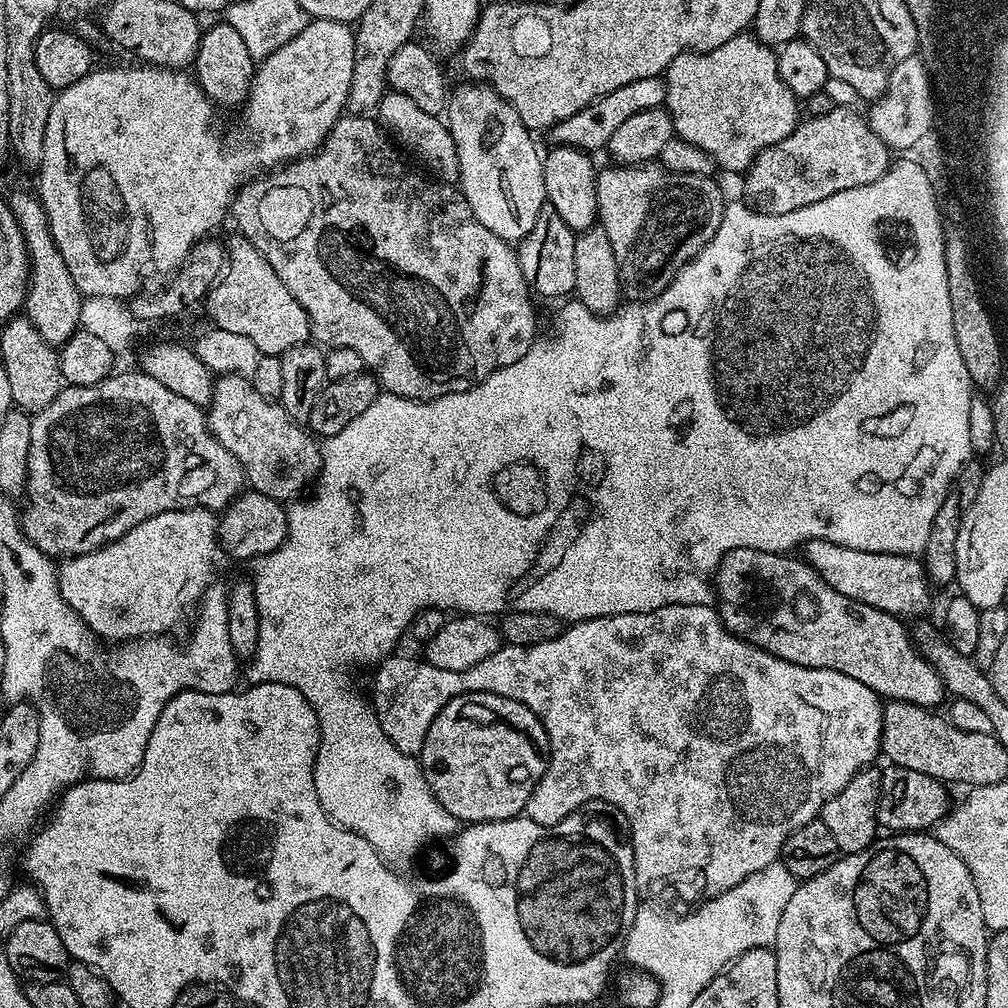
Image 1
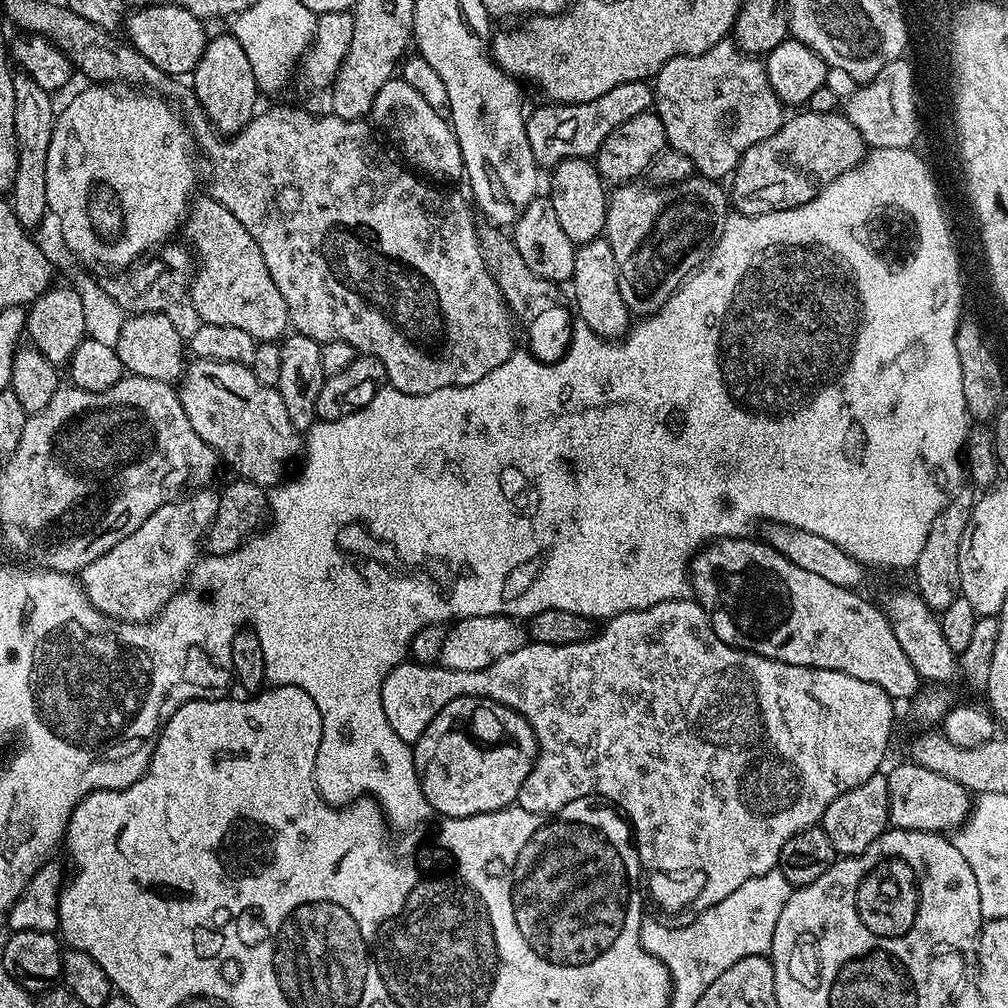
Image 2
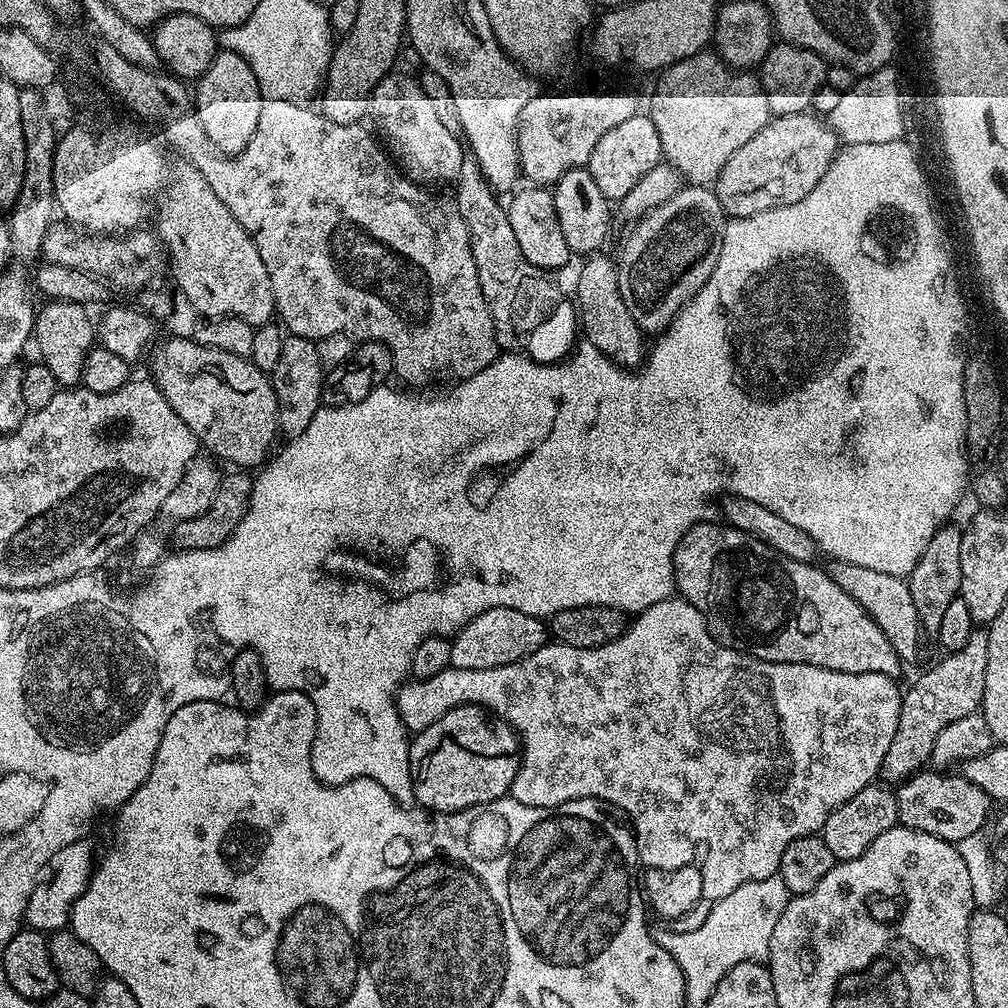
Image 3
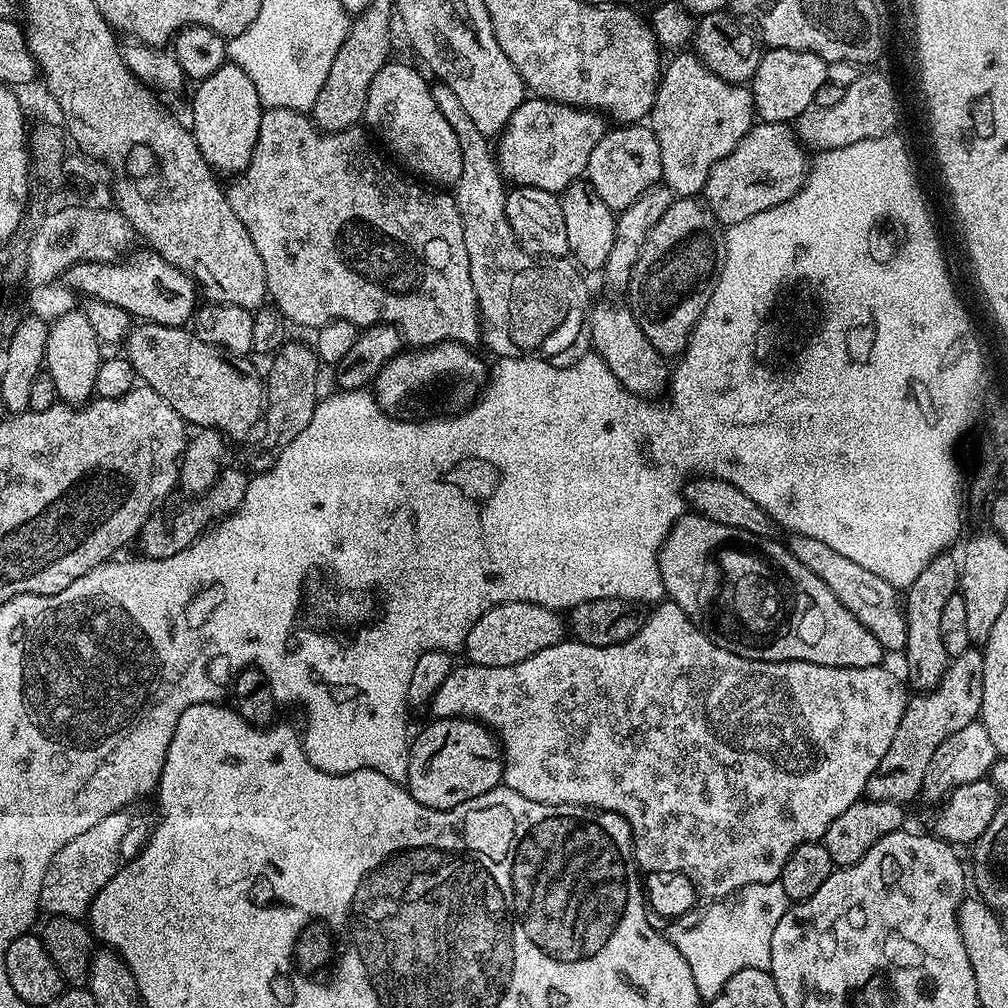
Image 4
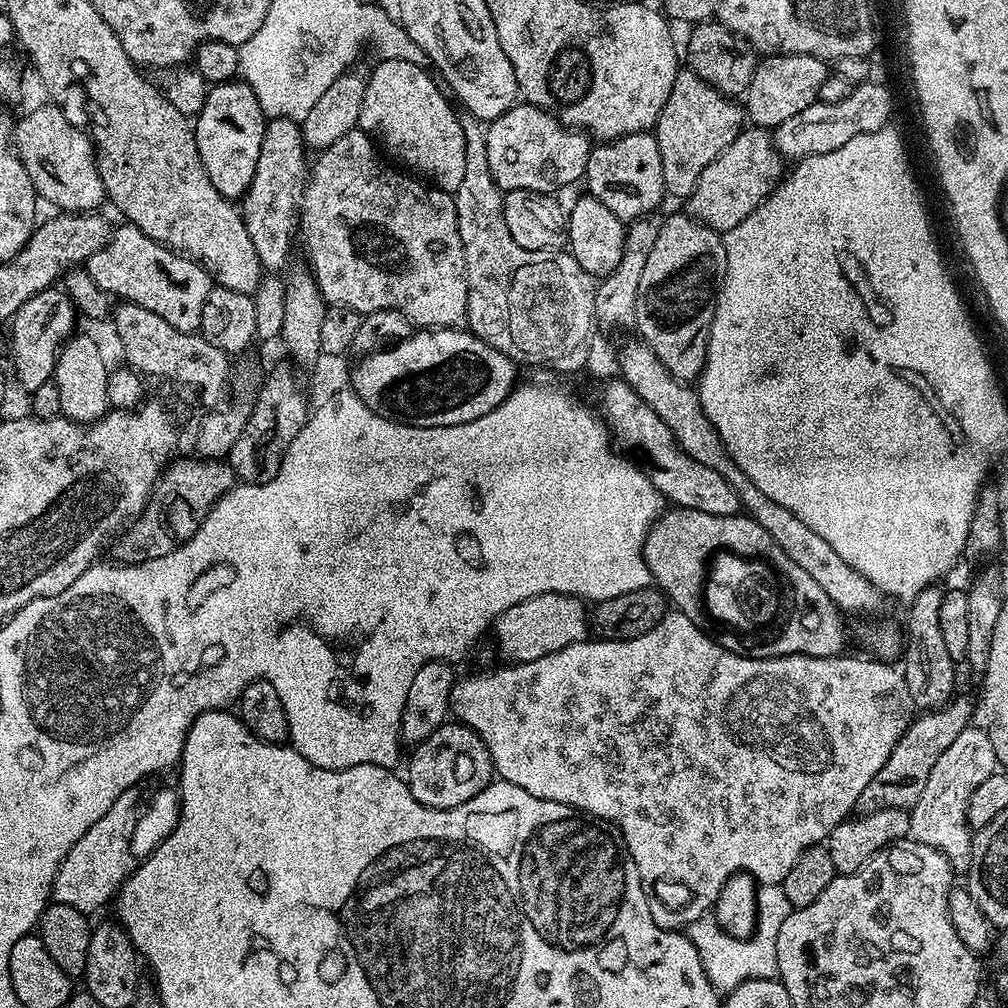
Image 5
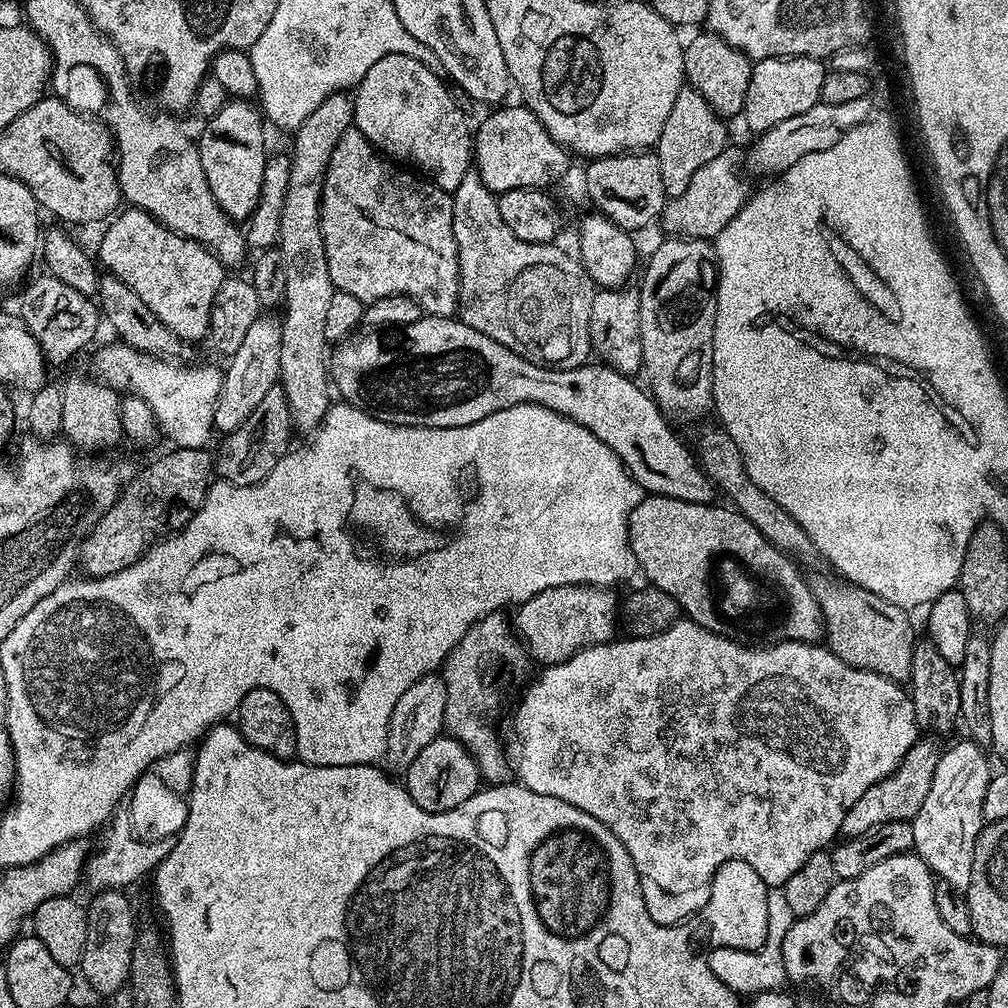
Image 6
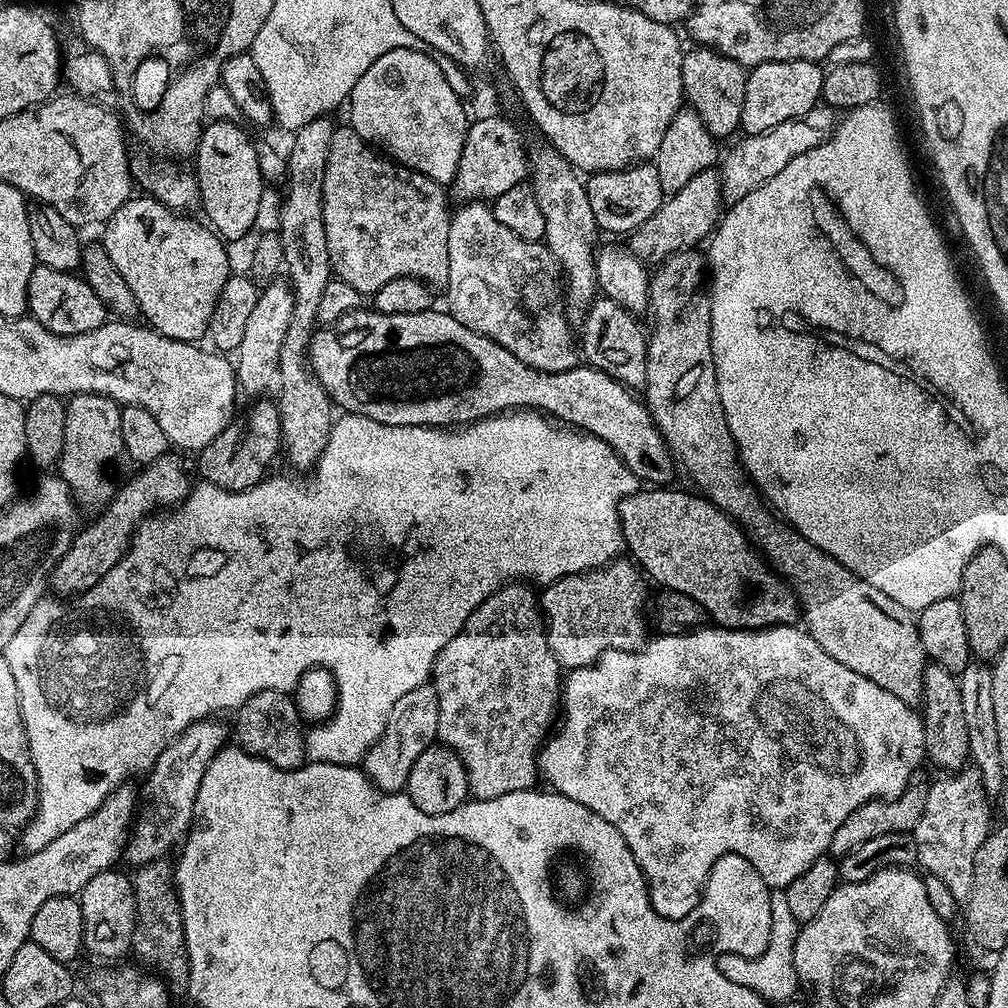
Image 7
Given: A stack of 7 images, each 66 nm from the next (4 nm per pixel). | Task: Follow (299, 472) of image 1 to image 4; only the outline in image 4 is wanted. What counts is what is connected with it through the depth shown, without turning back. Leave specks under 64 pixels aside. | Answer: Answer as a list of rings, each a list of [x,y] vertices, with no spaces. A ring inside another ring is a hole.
[[[145,321],[130,330],[125,346],[125,357],[134,366],[137,377],[169,402],[185,423],[223,431],[231,441],[251,437],[261,423],[266,403],[261,377],[259,380],[254,373],[244,372],[229,353],[202,341],[195,331]]]

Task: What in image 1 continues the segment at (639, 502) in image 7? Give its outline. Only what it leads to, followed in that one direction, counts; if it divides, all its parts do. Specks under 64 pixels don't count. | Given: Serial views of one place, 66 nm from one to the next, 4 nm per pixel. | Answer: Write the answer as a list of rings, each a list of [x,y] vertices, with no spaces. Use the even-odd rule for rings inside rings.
[[[739,548],[738,550],[730,550],[720,559],[720,565],[714,573],[714,600],[718,605],[720,621],[724,623],[724,627],[733,632],[740,640],[745,640],[748,644],[762,649],[763,652],[769,652],[771,656],[782,658],[786,662],[794,662],[798,666],[806,666],[807,668],[821,668],[822,670],[834,670],[838,674],[846,674],[846,678],[854,678],[857,682],[862,682],[862,686],[870,686],[870,690],[874,690],[876,695],[885,701],[901,700],[907,704],[917,704],[920,708],[935,709],[937,707],[935,704],[943,696],[946,696],[946,689],[940,680],[940,675],[928,665],[928,661],[918,651],[917,645],[910,641],[909,631],[907,634],[903,626],[900,625],[903,623],[897,617],[891,616],[889,612],[883,612],[877,608],[866,606],[857,600],[846,598],[846,594],[838,594],[838,590],[830,587],[803,559],[791,560],[792,558],[791,555],[778,552]]]

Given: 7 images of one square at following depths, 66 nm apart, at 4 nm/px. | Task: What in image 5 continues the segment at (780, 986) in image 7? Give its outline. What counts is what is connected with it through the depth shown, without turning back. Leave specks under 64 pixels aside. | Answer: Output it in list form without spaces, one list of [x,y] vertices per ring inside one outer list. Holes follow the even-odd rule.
[[[760,884],[756,889],[757,914],[756,931],[748,939],[732,937],[719,927],[711,915],[705,914],[693,924],[687,925],[686,936],[698,952],[698,958],[704,967],[706,978],[712,983],[713,988],[721,994],[734,991],[742,982],[753,980],[754,978],[773,979],[778,973],[778,933],[782,931],[782,922],[792,913],[792,903],[790,898],[786,898],[786,890],[783,884]]]

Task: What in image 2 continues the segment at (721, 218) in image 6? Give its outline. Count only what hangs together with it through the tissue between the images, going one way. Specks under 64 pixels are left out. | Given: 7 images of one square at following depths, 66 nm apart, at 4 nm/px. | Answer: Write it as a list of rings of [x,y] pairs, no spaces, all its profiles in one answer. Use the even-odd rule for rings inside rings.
[[[800,110],[797,116],[789,115],[784,125],[770,138],[750,146],[746,154],[738,162],[735,172],[730,177],[730,204],[739,215],[761,216],[771,212],[781,212],[802,206],[810,202],[834,178],[846,174],[854,166],[858,166],[866,155],[866,145],[862,134],[848,121],[847,115],[839,111],[830,114],[818,114],[807,110]]]

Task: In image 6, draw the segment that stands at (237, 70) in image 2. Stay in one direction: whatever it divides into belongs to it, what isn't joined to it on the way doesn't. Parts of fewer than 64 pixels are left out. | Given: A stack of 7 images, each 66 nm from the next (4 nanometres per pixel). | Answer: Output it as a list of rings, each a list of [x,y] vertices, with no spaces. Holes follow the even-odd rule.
[[[232,98],[222,106],[222,110],[207,117],[205,124],[208,125],[204,133],[198,136],[198,147],[202,170],[206,172],[206,182],[210,184],[210,194],[229,219],[235,222],[247,221],[258,206],[264,185],[265,121],[255,103],[244,98]]]

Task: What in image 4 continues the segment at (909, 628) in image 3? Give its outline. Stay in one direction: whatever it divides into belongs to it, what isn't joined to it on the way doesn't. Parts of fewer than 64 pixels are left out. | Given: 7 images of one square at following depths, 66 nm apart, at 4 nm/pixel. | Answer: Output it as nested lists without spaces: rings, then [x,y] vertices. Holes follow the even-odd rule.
[[[799,534],[789,535],[788,538],[788,551],[794,554],[794,558],[798,558],[798,562],[802,562],[802,566],[806,566],[806,570],[810,570],[810,574],[818,574],[818,578],[830,586],[834,598],[838,598],[838,602],[842,602],[842,606],[846,606],[846,610],[850,610],[850,614],[854,614],[854,618],[858,618],[858,622],[862,622],[862,626],[866,626],[866,630],[878,638],[885,653],[903,653],[907,624],[902,596],[897,588],[886,582],[886,578],[878,578],[878,574],[866,570],[866,566],[858,566],[858,562],[838,554],[838,550],[826,546],[826,542],[818,542],[818,538]]]

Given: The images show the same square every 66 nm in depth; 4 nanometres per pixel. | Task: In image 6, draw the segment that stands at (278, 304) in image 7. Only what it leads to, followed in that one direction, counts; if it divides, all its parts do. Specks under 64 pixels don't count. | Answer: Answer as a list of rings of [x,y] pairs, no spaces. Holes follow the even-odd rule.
[[[262,314],[250,326],[244,335],[238,350],[233,356],[227,357],[228,369],[223,369],[222,390],[214,410],[214,425],[221,428],[221,433],[233,432],[250,414],[254,414],[254,406],[262,402],[262,398],[271,388],[277,387],[280,379],[280,322],[272,314]]]

